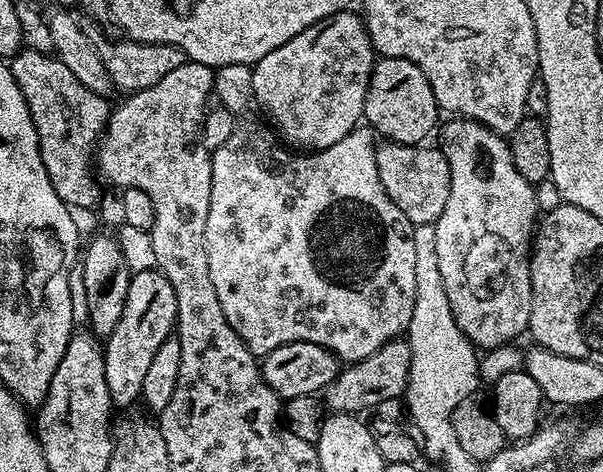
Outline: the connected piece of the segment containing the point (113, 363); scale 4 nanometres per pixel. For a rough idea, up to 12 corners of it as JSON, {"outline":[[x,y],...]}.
{"outline":[[133,273],[104,344],[115,409],[141,397],[144,373],[175,331],[172,282]]}

